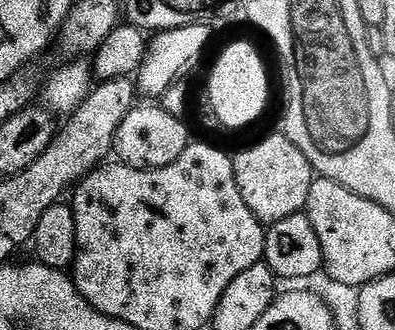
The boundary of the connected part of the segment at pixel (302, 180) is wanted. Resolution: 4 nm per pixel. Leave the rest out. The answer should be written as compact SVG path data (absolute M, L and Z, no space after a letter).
M269 136L236 153L233 156L233 169L239 194L243 194L243 202L247 202L251 214L255 214L262 224L268 226L283 222L283 218L291 218L296 212L305 212L315 173L311 162L307 162L299 146L295 146L288 136Z

